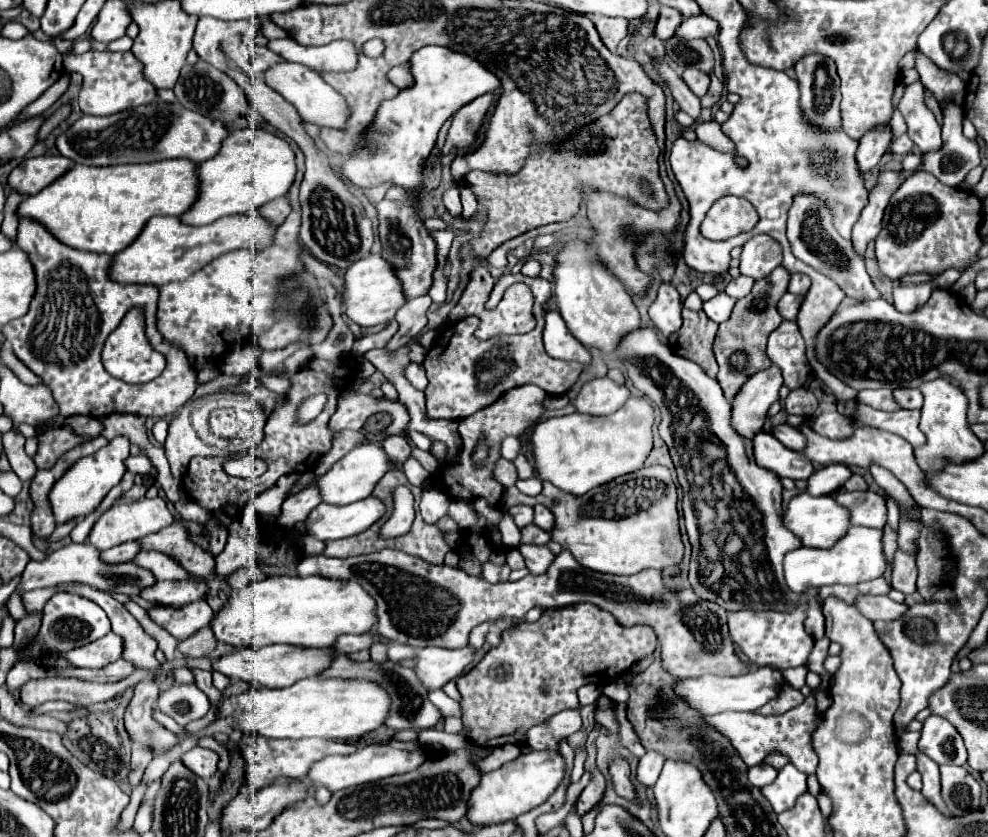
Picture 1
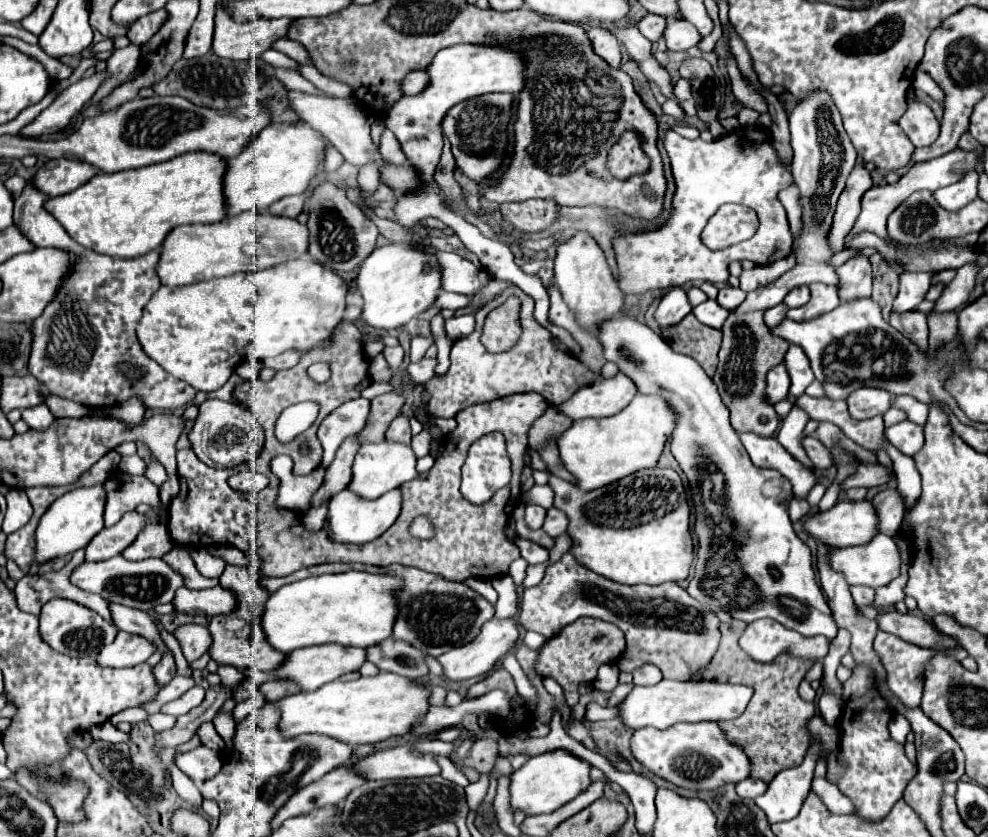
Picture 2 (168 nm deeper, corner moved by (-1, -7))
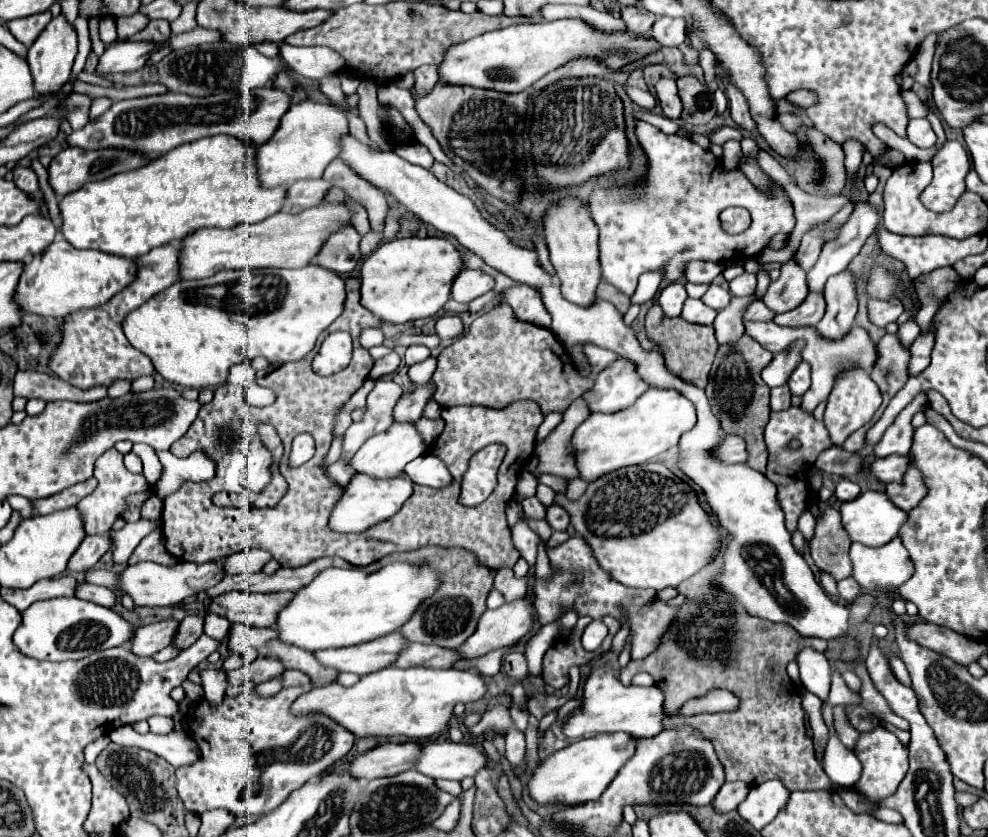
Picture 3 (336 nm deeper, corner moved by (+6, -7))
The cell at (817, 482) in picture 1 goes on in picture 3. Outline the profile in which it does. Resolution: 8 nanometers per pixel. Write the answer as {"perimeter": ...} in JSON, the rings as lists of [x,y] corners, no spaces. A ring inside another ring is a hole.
{"perimeter":[[[886,456],[886,458],[876,458],[870,468],[868,468],[868,474],[874,476],[876,480],[880,482],[898,482],[906,468],[910,464],[910,456]]]}

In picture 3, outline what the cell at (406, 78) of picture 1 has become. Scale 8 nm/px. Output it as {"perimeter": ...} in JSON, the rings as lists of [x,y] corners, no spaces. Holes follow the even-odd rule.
{"perimeter":[[[420,66],[414,70],[416,74],[416,84],[414,90],[418,94],[426,94],[428,90],[432,90],[432,86],[438,82],[438,66]]]}

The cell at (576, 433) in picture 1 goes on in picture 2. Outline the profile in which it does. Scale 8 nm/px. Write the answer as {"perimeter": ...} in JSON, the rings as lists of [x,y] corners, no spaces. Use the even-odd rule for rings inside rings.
{"perimeter":[[[637,394],[631,404],[615,416],[575,420],[573,426],[557,438],[557,448],[565,470],[577,480],[577,488],[595,490],[637,470],[655,468],[673,428],[675,416],[661,396]]]}

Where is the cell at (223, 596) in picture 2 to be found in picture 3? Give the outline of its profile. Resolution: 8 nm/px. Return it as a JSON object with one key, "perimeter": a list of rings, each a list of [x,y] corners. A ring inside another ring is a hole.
{"perimeter":[[[228,592],[220,598],[210,598],[210,612],[226,616],[232,624],[246,624],[256,628],[272,628],[276,614],[284,608],[284,602],[292,598],[292,592],[280,594],[248,594]]]}

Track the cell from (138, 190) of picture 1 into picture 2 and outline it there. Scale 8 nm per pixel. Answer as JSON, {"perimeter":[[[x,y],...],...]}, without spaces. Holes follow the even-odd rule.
{"perimeter":[[[187,152],[171,162],[123,170],[119,174],[95,174],[77,190],[49,198],[43,208],[69,232],[69,236],[99,254],[137,258],[157,250],[167,232],[181,224],[211,224],[223,220],[225,160],[207,152]]]}

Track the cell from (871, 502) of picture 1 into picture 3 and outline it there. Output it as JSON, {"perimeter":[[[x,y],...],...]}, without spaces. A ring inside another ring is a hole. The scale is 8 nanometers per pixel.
{"perimeter":[[[910,466],[900,482],[892,482],[886,486],[886,494],[890,496],[890,500],[906,512],[920,504],[924,492],[926,492],[924,476],[920,474],[920,470],[916,470],[916,466]]]}

